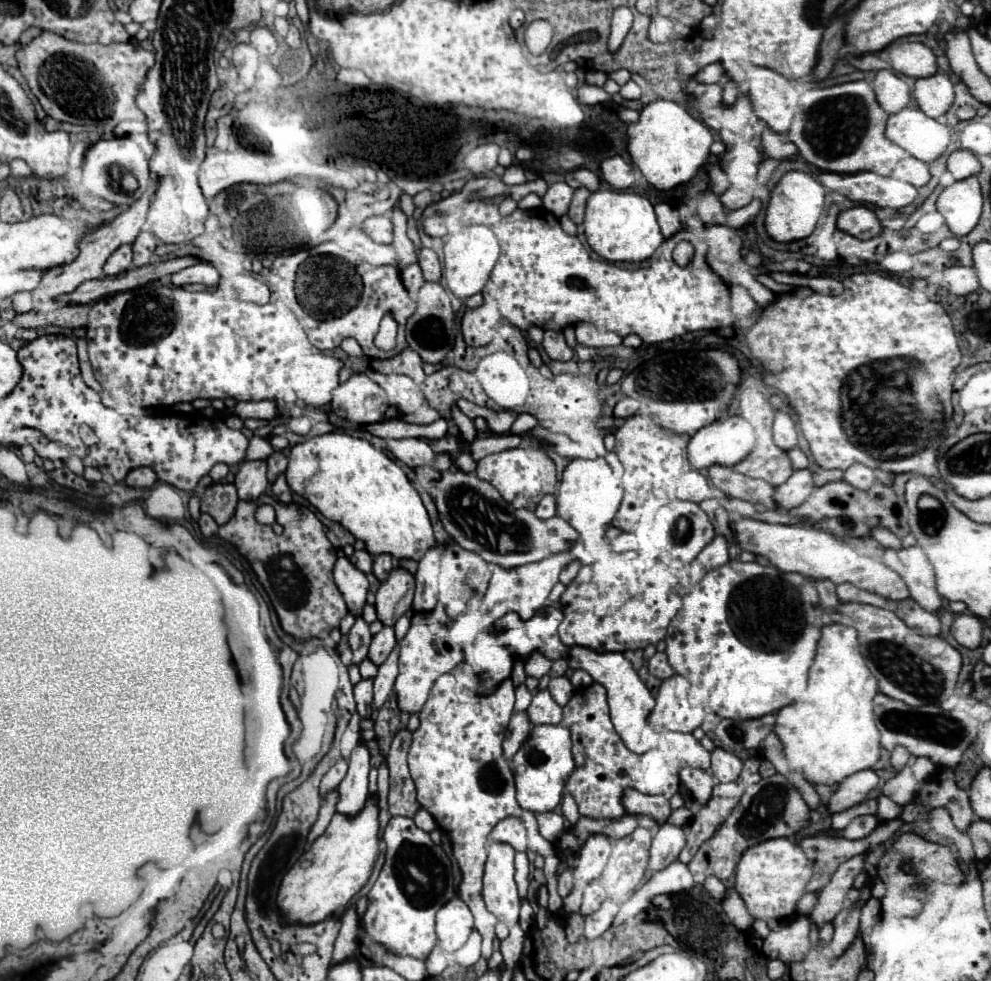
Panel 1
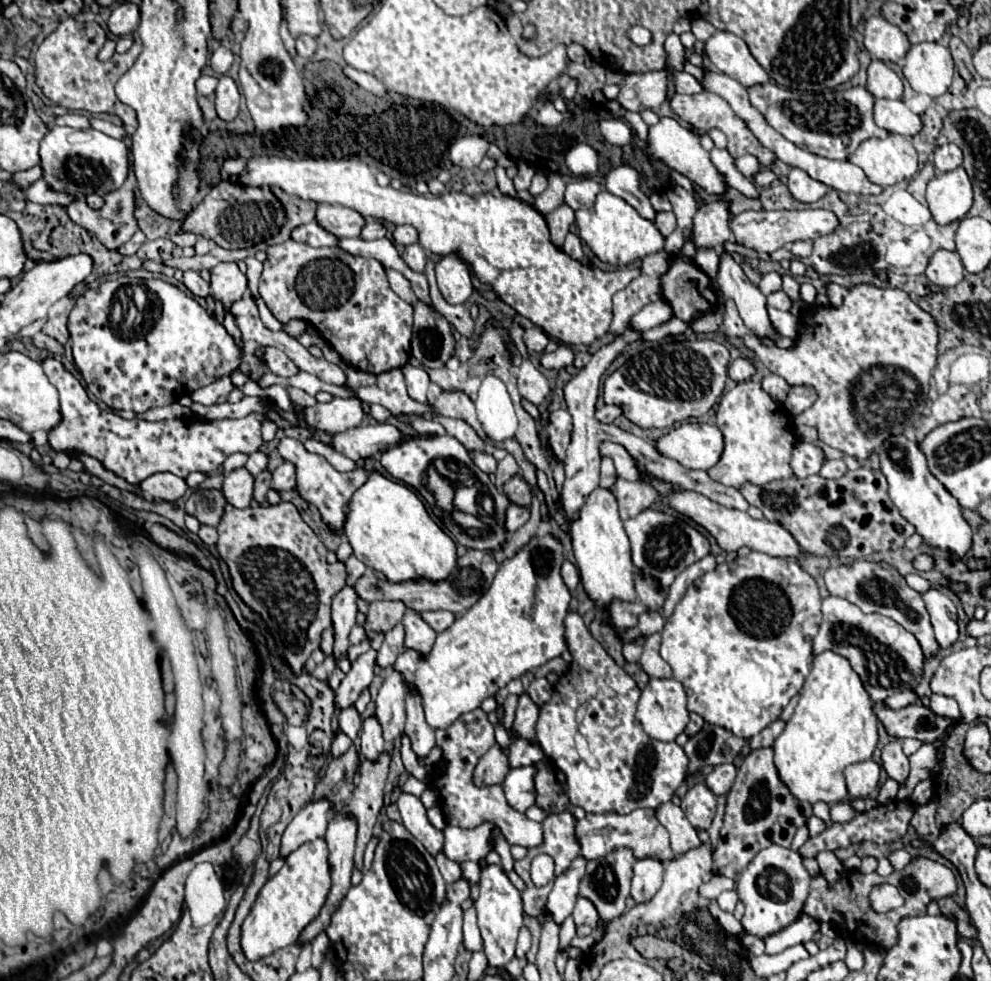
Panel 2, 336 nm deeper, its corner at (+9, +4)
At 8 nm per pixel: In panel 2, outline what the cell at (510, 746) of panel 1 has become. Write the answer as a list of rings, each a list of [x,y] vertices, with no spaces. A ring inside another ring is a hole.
[[[499,744],[491,746],[491,750],[487,750],[487,754],[483,754],[483,758],[479,758],[479,764],[473,772],[475,784],[477,786],[489,786],[489,784],[501,784],[503,778],[509,772],[509,758],[503,752],[503,748]]]

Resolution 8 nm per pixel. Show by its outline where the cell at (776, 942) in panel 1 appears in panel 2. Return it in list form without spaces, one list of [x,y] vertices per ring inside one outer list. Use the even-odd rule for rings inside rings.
[[[801,914],[791,926],[765,938],[765,954],[779,954],[789,946],[805,944],[819,932],[819,922],[807,914]]]

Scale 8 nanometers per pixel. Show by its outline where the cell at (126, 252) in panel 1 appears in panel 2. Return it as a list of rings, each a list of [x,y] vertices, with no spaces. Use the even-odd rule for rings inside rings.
[[[129,172],[127,182],[119,190],[109,192],[105,196],[105,206],[103,208],[91,210],[83,200],[75,200],[67,208],[67,212],[69,212],[69,216],[71,216],[73,222],[77,222],[79,226],[83,226],[89,232],[93,232],[99,238],[99,242],[103,242],[103,246],[107,246],[109,250],[117,250],[121,244],[125,244],[137,232],[137,222],[135,222],[135,216],[133,216],[133,210],[135,210],[133,186],[135,186],[135,176],[133,176],[133,172]]]

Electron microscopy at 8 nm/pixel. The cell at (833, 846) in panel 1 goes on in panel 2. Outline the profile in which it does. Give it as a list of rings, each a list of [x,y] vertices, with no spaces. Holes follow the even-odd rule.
[[[899,800],[897,802],[891,802],[891,804],[883,804],[883,806],[877,806],[869,812],[863,812],[859,814],[857,818],[853,818],[849,824],[833,824],[831,828],[825,828],[819,836],[815,838],[809,838],[801,848],[799,848],[799,854],[803,858],[815,858],[819,852],[823,850],[831,850],[835,852],[837,848],[847,848],[849,844],[861,844],[863,840],[871,840],[875,844],[891,844],[895,840],[901,840],[903,834],[907,832],[909,828],[909,820],[913,816],[913,804],[909,800]]]

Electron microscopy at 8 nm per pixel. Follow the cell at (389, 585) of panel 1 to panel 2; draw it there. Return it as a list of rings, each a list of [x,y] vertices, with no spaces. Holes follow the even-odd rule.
[[[387,600],[371,602],[367,612],[367,622],[365,622],[367,636],[371,638],[377,632],[389,632],[395,624],[401,622],[405,608],[407,606],[403,606],[403,602],[387,602]]]

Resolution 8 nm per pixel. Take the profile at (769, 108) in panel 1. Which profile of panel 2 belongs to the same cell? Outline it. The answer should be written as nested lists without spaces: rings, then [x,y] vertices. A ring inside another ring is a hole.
[[[715,32],[705,42],[705,54],[719,72],[735,78],[745,88],[769,82],[769,74],[751,56],[745,40],[731,32]]]

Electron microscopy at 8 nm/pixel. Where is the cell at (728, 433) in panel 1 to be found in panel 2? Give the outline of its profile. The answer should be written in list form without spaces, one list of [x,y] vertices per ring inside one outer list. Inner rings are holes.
[[[683,422],[657,440],[657,450],[685,468],[709,470],[723,454],[723,434],[715,424]]]

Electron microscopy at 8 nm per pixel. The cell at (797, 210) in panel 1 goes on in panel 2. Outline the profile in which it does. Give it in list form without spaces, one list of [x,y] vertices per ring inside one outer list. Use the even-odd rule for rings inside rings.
[[[791,168],[789,176],[787,176],[787,188],[795,200],[805,202],[805,204],[817,202],[819,198],[823,198],[829,192],[829,188],[825,184],[809,178],[809,174],[799,168]]]

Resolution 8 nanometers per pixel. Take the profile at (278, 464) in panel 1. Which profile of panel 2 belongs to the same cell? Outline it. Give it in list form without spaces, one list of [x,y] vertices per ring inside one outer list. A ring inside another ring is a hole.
[[[263,470],[259,476],[255,476],[255,500],[257,500],[259,504],[265,502],[269,484],[271,484],[271,472],[269,472],[269,470]]]

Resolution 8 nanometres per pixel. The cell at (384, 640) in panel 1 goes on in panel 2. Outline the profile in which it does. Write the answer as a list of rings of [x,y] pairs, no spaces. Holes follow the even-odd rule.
[[[369,650],[365,654],[361,654],[353,664],[349,674],[341,680],[341,686],[335,692],[335,706],[337,708],[345,708],[351,706],[359,694],[371,684],[373,680],[373,668],[375,668],[375,656],[377,650]]]

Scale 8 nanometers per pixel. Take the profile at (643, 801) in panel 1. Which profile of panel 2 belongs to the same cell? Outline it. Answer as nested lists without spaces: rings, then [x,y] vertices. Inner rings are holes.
[[[665,802],[663,806],[659,806],[655,810],[655,816],[667,828],[667,832],[671,836],[673,854],[683,854],[683,852],[691,850],[693,846],[701,844],[695,828],[689,824],[683,810],[679,806],[675,806],[673,802]]]

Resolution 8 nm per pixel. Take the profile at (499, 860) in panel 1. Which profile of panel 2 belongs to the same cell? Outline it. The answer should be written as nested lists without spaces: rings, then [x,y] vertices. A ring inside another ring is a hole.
[[[499,864],[481,866],[481,884],[479,884],[479,898],[475,900],[475,910],[489,964],[507,964],[515,956],[517,934],[519,928],[523,926],[523,904],[521,892],[511,884],[511,880],[507,878],[507,874]]]

